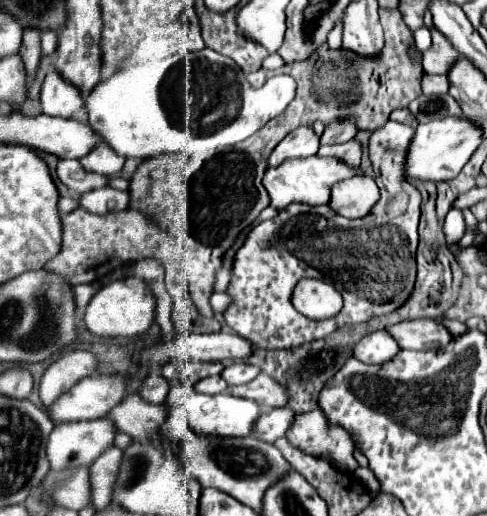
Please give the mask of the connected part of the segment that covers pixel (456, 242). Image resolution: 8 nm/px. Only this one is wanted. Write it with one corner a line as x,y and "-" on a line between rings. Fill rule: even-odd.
450,209
448,215
446,215
446,219
444,219
442,231
444,231
444,235
446,235
446,245
448,245
450,253
452,253
454,257
458,257
460,251
464,249
464,247
460,245
460,239
462,239
462,235
464,235
464,217
462,217
462,211

